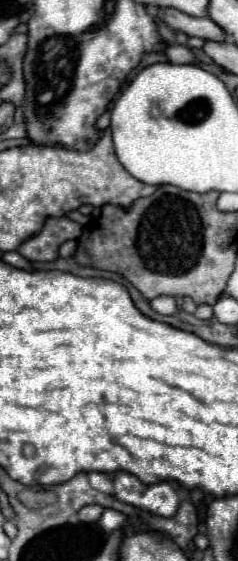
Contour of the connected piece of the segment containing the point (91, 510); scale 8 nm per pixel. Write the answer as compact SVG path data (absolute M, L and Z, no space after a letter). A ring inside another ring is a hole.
M87 505L79 511L79 519L83 523L97 523L99 517L103 515L103 507L101 505Z

